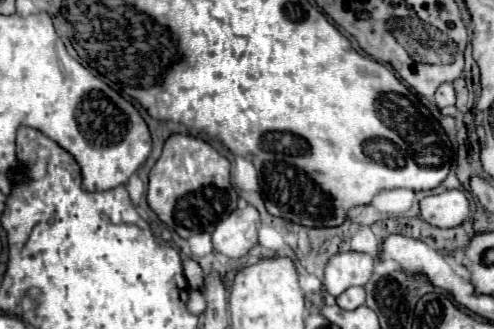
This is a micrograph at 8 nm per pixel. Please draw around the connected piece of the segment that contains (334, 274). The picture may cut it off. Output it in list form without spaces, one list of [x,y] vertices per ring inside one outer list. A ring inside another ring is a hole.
[[[348,251],[336,253],[324,269],[324,287],[330,295],[338,297],[346,287],[366,285],[374,269],[374,259],[368,253]]]

